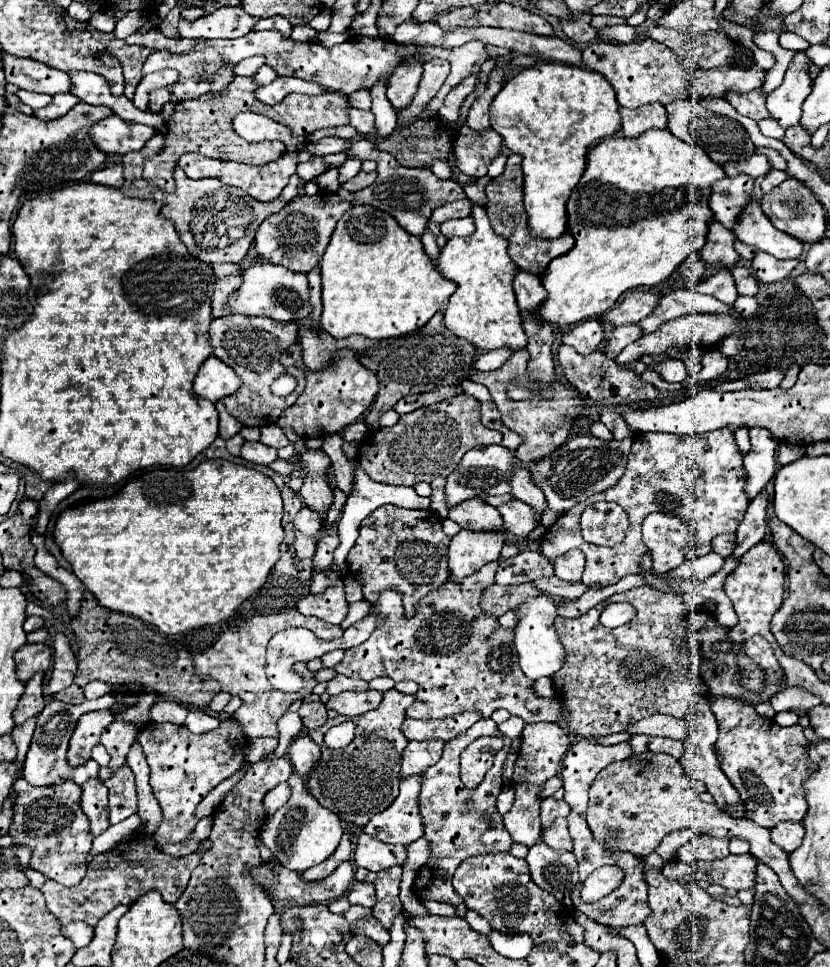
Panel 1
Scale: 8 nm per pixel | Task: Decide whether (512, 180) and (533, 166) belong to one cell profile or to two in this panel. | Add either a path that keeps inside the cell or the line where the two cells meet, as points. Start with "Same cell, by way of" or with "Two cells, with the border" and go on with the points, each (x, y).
Two cells, with the border (512, 153), (520, 154), (523, 157), (524, 207), (528, 214), (528, 223), (531, 227), (532, 235), (548, 240), (559, 237), (567, 230)

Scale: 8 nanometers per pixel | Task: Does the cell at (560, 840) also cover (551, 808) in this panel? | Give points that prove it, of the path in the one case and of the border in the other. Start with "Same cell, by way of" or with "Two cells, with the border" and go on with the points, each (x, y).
Two cells, with the border (544, 829), (550, 827), (554, 819), (557, 819), (558, 817), (566, 818)

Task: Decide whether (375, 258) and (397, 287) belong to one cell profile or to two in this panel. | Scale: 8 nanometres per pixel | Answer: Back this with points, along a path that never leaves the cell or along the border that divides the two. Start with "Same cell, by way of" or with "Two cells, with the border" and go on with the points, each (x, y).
Same cell, by way of (386, 276)

